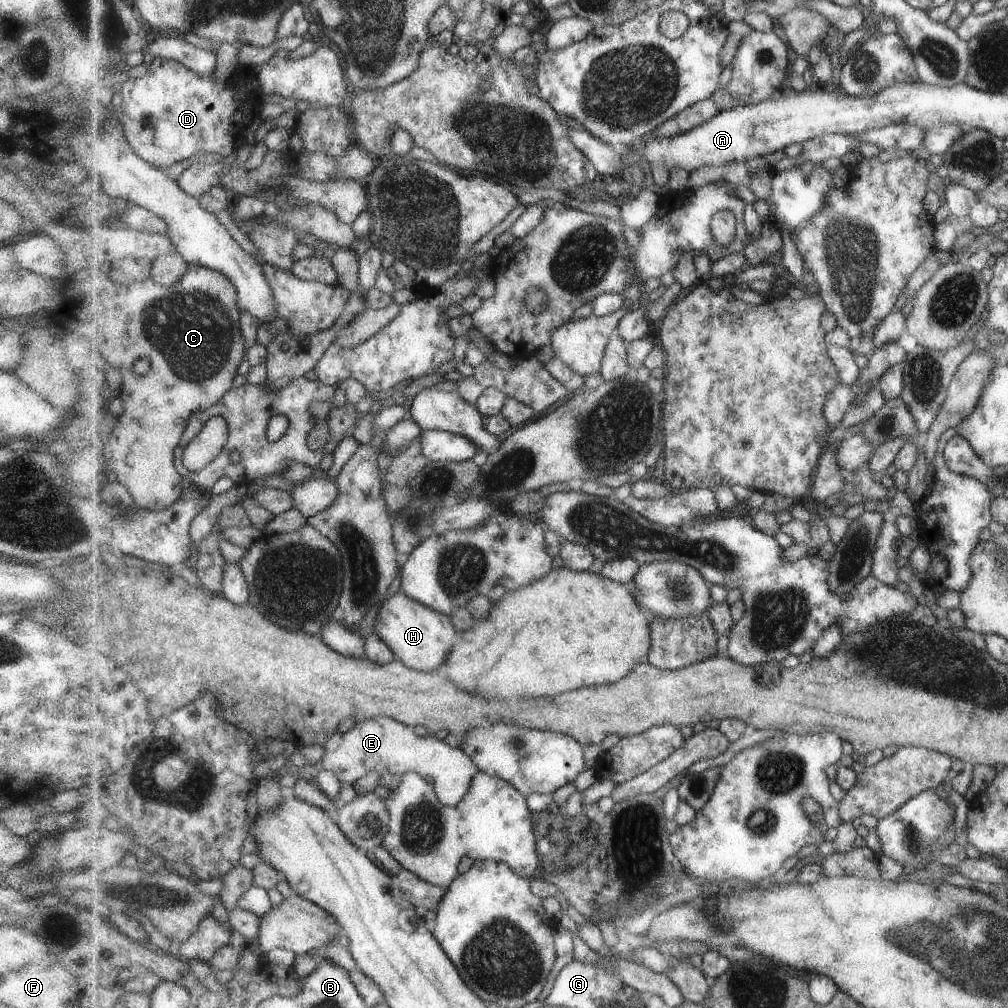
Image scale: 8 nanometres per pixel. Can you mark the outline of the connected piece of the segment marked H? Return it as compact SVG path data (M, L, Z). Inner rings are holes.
M401 591L383 604L374 629L393 650L396 659L408 668L425 672L434 672L447 662L459 642L460 635L450 616L407 598Z

